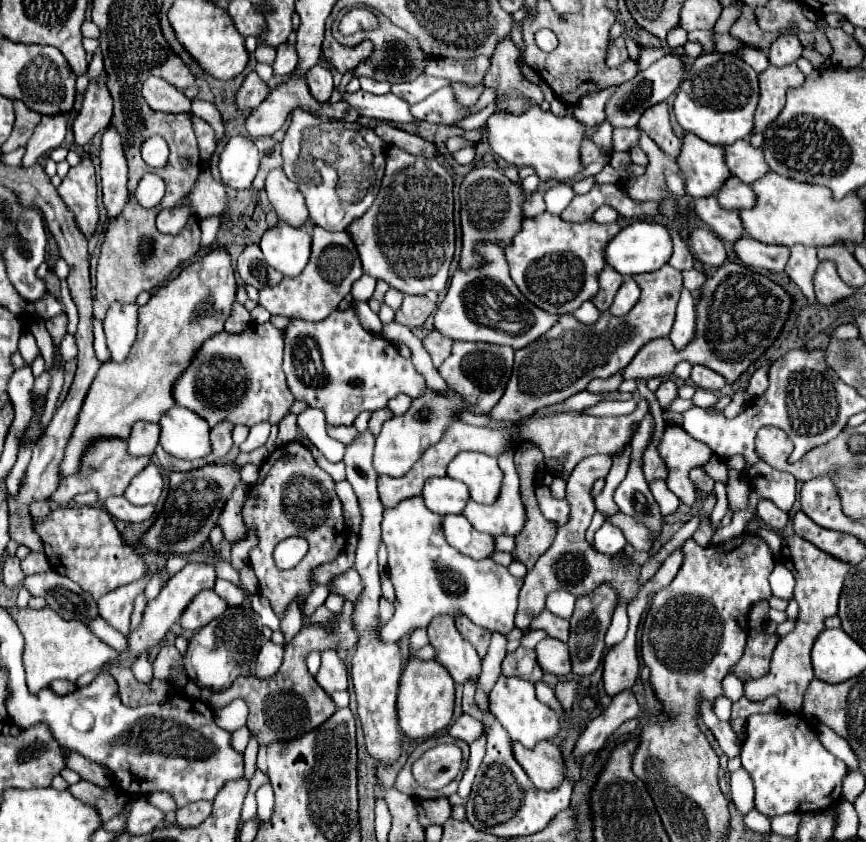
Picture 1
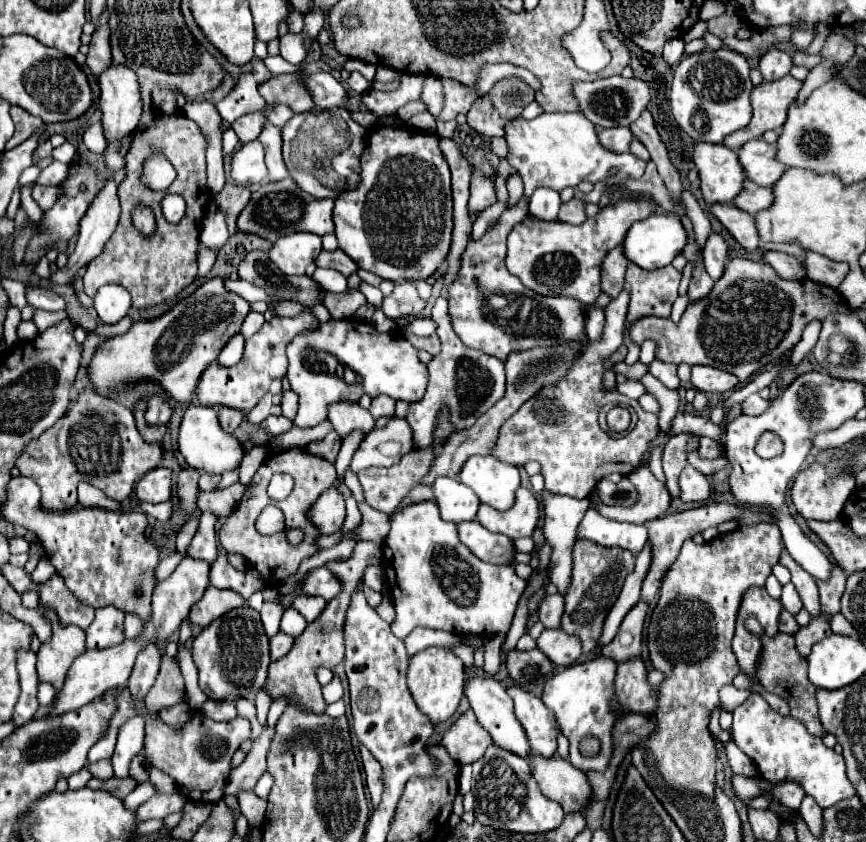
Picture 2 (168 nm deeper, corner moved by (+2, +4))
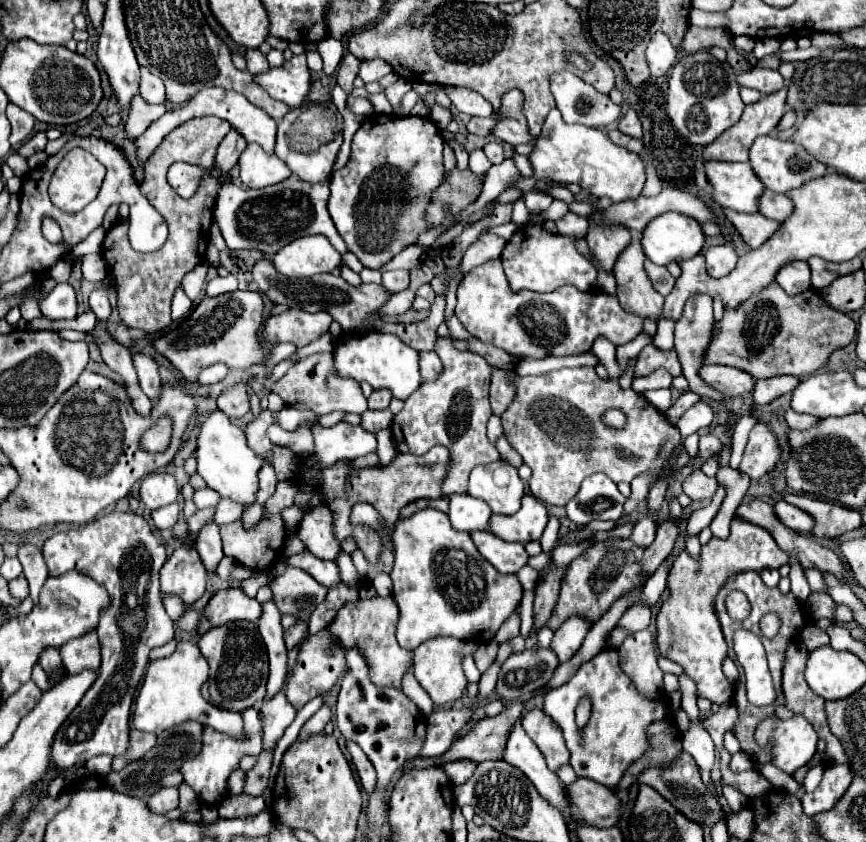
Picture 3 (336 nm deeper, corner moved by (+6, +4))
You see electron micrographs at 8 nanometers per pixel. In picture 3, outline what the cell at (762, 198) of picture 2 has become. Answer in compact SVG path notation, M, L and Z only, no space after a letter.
M764 190L764 194L758 198L758 212L764 214L766 218L782 222L782 220L786 220L786 216L790 216L792 204L786 194L776 194L776 192Z

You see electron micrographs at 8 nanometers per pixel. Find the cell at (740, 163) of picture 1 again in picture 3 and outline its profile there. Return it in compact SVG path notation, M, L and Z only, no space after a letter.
M770 134L754 140L754 144L750 148L750 166L768 190L782 192L782 194L786 194L794 188L800 188L806 180L812 180L814 176L826 174L826 166L818 164L808 152L802 152L802 148L794 148L794 144L790 144L790 140L782 142Z

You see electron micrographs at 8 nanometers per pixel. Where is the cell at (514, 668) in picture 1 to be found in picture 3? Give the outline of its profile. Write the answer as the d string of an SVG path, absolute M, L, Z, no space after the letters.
M524 650L512 654L498 676L496 694L502 700L524 698L536 688L542 688L552 678L558 658L552 650Z

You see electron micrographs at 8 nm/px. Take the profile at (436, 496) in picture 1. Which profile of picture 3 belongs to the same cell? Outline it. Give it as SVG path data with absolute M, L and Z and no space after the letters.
M450 494L448 502L450 502L448 518L456 530L472 532L488 528L492 510L484 500L474 498L470 494Z

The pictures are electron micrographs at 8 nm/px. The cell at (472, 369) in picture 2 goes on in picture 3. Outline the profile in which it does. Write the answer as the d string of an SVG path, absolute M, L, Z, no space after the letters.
M438 336L436 340L436 348L434 352L440 356L442 360L442 372L434 382L422 382L418 392L414 392L414 396L410 396L404 402L404 408L394 416L392 422L392 438L394 444L400 452L408 452L408 454L424 454L426 450L430 450L436 444L446 446L452 456L454 456L454 464L450 466L450 476L446 476L446 484L442 484L442 492L444 496L450 496L454 492L464 494L466 492L466 480L468 474L474 466L478 464L490 464L500 460L498 450L488 442L486 438L486 422L492 416L490 412L490 378L492 378L492 366L478 354L470 354L464 350L458 350L454 346L454 342L448 336Z

